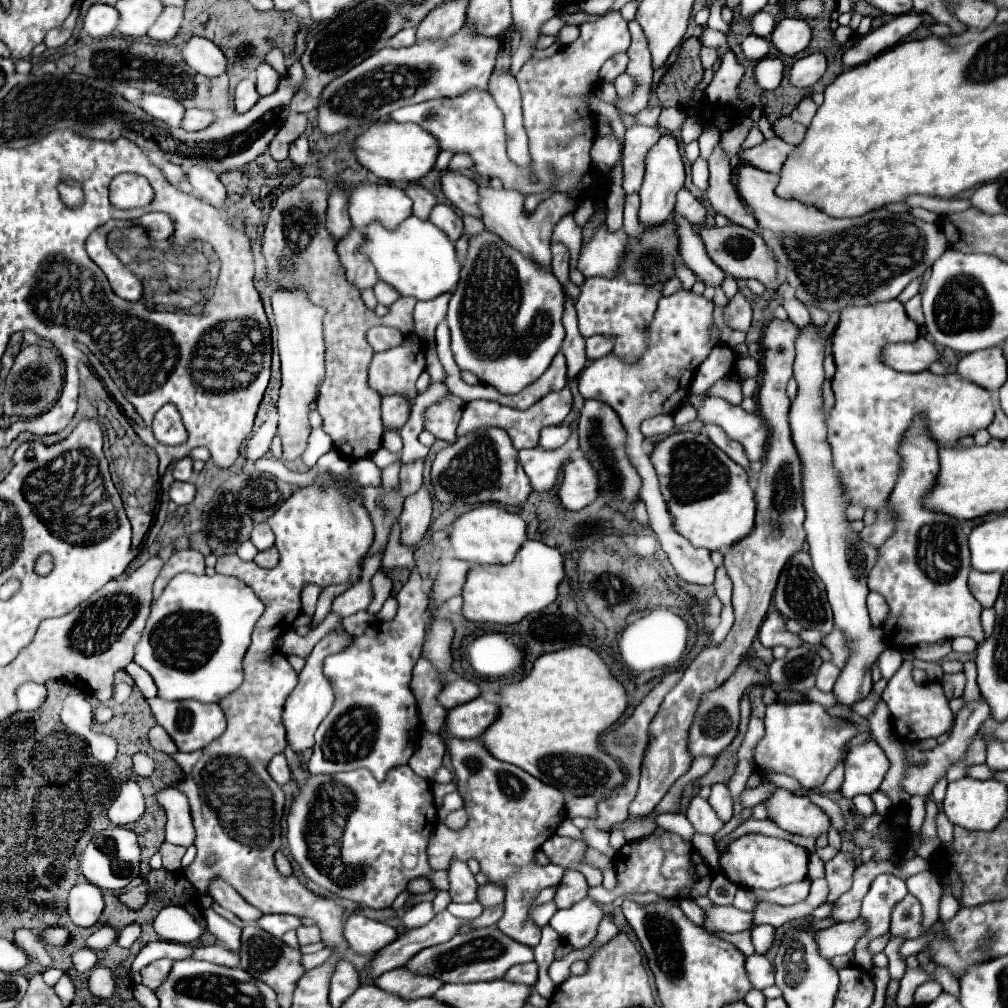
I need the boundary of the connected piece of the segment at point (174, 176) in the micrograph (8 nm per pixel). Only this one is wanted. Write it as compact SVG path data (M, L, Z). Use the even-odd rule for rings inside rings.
M169 162L161 164L161 172L165 174L165 178L167 178L171 184L179 184L179 180L183 178L183 176L181 176L181 170L179 170L179 166L175 166L175 164L169 164Z

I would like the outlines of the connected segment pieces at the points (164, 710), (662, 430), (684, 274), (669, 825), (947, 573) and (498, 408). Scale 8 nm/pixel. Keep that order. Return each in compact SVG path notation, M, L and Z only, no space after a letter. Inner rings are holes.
M151 698L147 700L157 724L161 724L167 734L171 736L171 740L175 742L175 746L179 748L179 752L193 752L193 750L201 750L205 748L209 742L213 742L217 736L221 736L221 732L225 732L225 716L219 708L219 704L203 704L197 700L163 700L163 698Z
M655 416L653 420L645 420L645 424L641 424L641 432L645 438L667 436L673 432L673 426L673 416Z
M683 264L677 266L677 278L683 282L683 288L687 288L687 290L689 290L689 288L695 284L695 280L697 280L695 274L693 274L687 266L683 266Z
M657 814L655 824L665 828L667 832L679 834L685 842L691 842L691 838L693 838L693 826L685 818L685 814Z
M917 420L913 428L909 428L909 432L905 434L899 454L903 458L901 474L889 498L889 510L895 516L895 532L879 548L879 558L867 576L869 590L879 592L887 600L887 606L889 606L889 614L881 626L883 638L887 646L899 648L899 650L911 650L921 642L931 644L939 640L953 640L959 636L969 636L977 644L981 644L985 640L985 632L979 622L983 606L975 600L975 596L969 592L969 586L967 586L967 578L971 572L967 536L963 534L961 522L957 522L953 516L933 512L923 506L923 498L933 490L937 474L939 474L939 452L933 440L927 436L927 430L921 420Z
M569 388L559 390L559 392L549 392L547 396L537 400L527 410L515 410L515 408L509 408L509 406L503 406L503 404L497 404L497 402L487 402L487 400L473 400L473 402L465 404L463 418L457 426L457 436L463 436L465 432L471 432L473 428L479 428L479 426L499 426L499 428L505 428L509 432L509 436L513 440L513 446L517 450L535 448L539 444L539 432L545 426L561 424L567 418L569 412L571 412L571 392L569 392Z

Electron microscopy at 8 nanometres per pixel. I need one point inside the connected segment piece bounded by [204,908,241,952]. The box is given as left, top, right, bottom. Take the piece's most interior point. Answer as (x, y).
(227, 934)

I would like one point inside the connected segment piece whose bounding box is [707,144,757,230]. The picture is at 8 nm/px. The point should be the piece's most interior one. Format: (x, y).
(721, 195)

